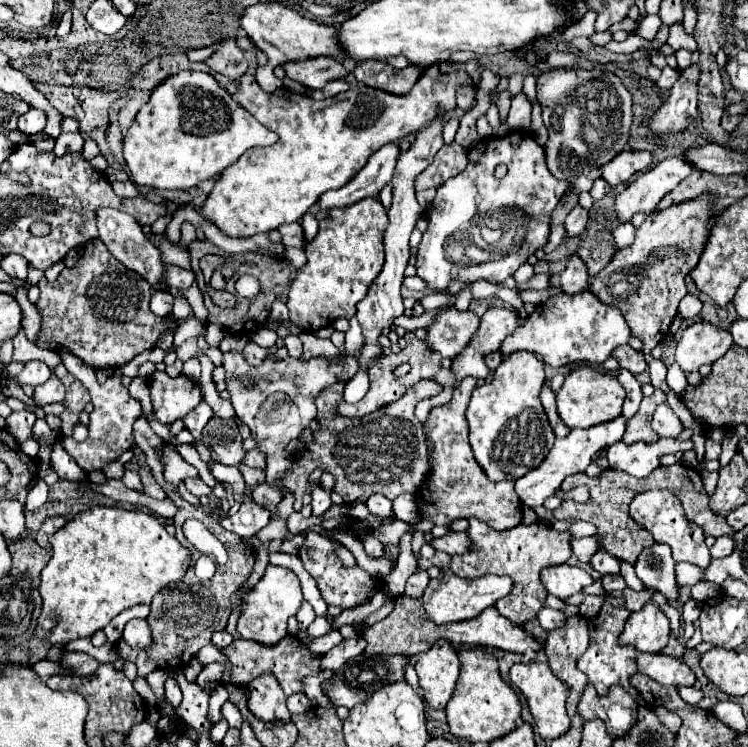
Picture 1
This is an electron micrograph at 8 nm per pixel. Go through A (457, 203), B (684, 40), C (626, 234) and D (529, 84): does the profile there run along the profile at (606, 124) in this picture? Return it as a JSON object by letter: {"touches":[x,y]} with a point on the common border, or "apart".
{"A":{"touches":[553,174]},"B":"apart","C":"apart","D":{"touches":[536,86]}}

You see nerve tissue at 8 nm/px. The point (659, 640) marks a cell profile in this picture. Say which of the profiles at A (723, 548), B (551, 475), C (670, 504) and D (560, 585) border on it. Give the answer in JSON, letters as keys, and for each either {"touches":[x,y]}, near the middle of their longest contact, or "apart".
{"A":"apart","B":"apart","C":"apart","D":"apart"}

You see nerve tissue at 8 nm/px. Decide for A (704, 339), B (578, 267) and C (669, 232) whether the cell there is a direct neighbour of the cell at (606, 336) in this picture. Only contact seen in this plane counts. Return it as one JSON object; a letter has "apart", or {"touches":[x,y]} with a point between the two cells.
{"A":"apart","B":{"touches":[576,293]},"C":{"touches":[614,307]}}

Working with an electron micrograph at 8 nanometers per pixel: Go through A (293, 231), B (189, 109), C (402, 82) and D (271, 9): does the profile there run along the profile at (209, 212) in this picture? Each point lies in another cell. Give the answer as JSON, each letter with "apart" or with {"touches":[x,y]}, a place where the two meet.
{"A":{"touches":[287,222]},"B":{"touches":[254,146]},"C":{"touches":[388,90]},"D":{"touches":[262,88]}}

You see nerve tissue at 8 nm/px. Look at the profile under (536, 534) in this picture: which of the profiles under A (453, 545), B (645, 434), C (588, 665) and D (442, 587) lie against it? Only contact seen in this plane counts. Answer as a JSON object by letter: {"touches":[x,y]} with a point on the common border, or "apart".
{"A":{"touches":[469,549]},"B":"apart","C":"apart","D":{"touches":[487,574]}}

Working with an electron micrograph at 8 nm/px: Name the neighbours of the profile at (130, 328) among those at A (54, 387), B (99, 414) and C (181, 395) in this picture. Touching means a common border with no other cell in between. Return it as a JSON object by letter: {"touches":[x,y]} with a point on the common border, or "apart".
{"A":"apart","B":{"touches":[78,357]},"C":"apart"}

